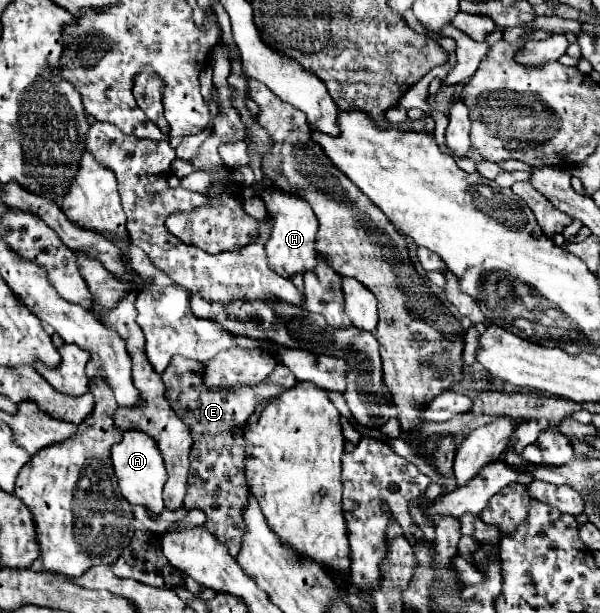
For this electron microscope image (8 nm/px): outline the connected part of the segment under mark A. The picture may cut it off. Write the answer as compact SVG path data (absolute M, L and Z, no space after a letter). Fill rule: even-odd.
M125 431L123 439L119 443L113 445L111 449L111 461L113 461L113 471L117 475L117 483L119 489L123 493L123 497L129 503L137 503L137 505L145 505L149 507L153 513L161 513L163 511L163 485L165 485L165 465L163 465L163 455L161 449L157 447L157 441L141 431Z

